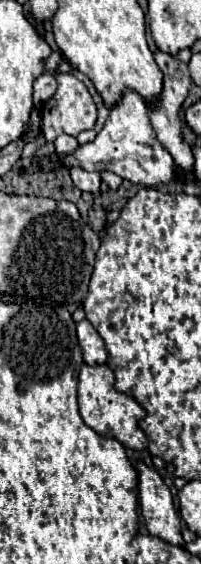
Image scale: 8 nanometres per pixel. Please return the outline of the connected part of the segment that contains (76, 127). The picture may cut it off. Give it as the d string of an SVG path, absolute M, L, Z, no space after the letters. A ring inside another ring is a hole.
M56 74L58 90L42 108L42 134L46 142L54 142L60 134L78 136L82 130L94 128L96 104L84 82L72 74Z

